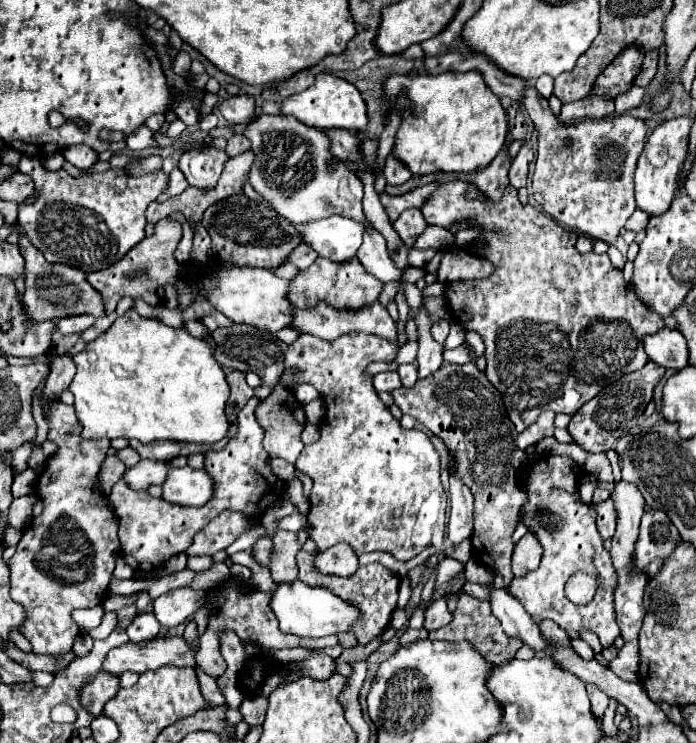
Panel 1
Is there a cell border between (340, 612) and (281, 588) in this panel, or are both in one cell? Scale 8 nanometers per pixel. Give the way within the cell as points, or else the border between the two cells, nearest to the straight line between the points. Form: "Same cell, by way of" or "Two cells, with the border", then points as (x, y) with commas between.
Same cell, by way of (311, 603)

